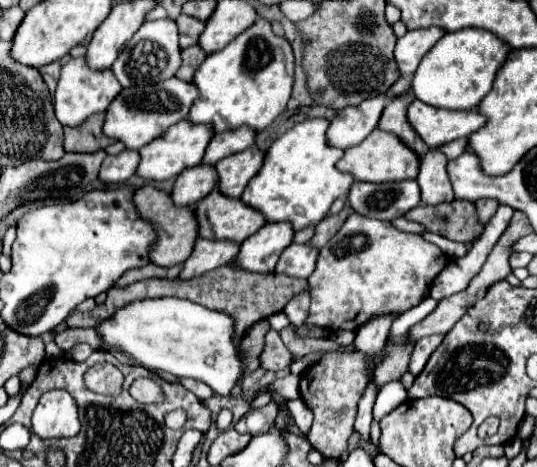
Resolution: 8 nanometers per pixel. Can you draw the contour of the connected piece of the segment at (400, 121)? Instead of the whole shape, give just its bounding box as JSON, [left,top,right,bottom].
[378,90,428,158]

